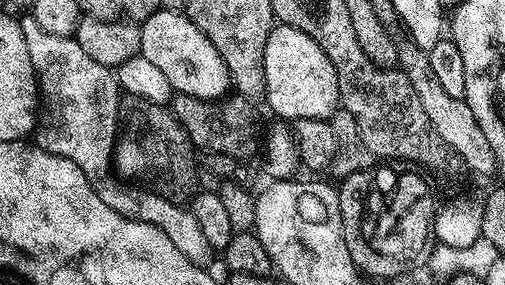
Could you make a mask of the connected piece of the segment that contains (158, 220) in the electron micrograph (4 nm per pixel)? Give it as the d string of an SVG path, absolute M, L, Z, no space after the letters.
M32 16L22 17L20 23L39 87L36 145L79 164L79 168L83 168L83 176L87 176L91 188L97 193L99 200L107 204L107 208L115 208L115 212L134 218L136 222L155 224L155 228L165 233L171 244L175 244L175 248L179 248L179 252L187 256L187 260L191 260L196 266L208 267L209 261L215 258L215 251L203 237L199 220L195 220L192 209L180 202L163 200L163 196L144 188L138 189L136 185L126 184L111 169L111 144L116 143L119 137L121 98L123 99L116 73L110 67L91 60L91 56L87 56L87 52L79 48L76 37L51 36L51 32L43 32L43 28L35 24Z

